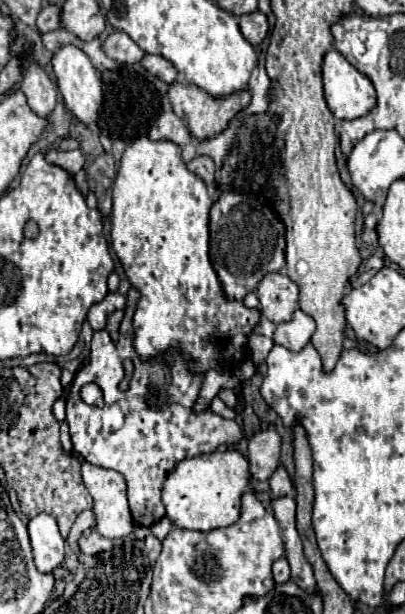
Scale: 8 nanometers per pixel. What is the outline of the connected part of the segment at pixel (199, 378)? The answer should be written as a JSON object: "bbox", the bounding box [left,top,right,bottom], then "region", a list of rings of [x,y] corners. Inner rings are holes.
{"bbox":[67,289,243,527],"region":[[[131,289],[127,293],[127,307],[125,307],[125,317],[119,325],[117,343],[111,339],[107,329],[99,329],[99,331],[93,333],[89,363],[75,373],[75,379],[73,379],[69,395],[67,395],[67,423],[69,423],[69,431],[71,431],[73,453],[79,453],[83,457],[83,461],[87,461],[91,465],[99,465],[99,467],[119,471],[127,481],[129,509],[131,509],[133,521],[137,525],[151,527],[153,523],[157,523],[165,515],[165,507],[161,503],[161,485],[163,485],[165,475],[187,455],[195,457],[199,453],[211,453],[219,445],[239,443],[243,439],[243,431],[235,421],[223,419],[221,415],[213,413],[211,409],[201,411],[201,413],[197,413],[193,409],[195,403],[197,403],[199,391],[203,387],[203,373],[193,373],[191,371],[191,367],[187,363],[187,357],[179,347],[171,347],[163,355],[147,359],[147,361],[139,359],[139,355],[133,347],[133,315],[135,315],[137,303],[139,303],[139,291]],[[123,359],[131,359],[133,365],[135,365],[133,379],[131,379],[131,389],[127,389],[127,391],[119,389],[119,383],[125,377]],[[87,383],[95,383],[95,385],[101,387],[103,399],[105,399],[104,406],[87,405],[81,399],[81,387],[87,385]]]}

